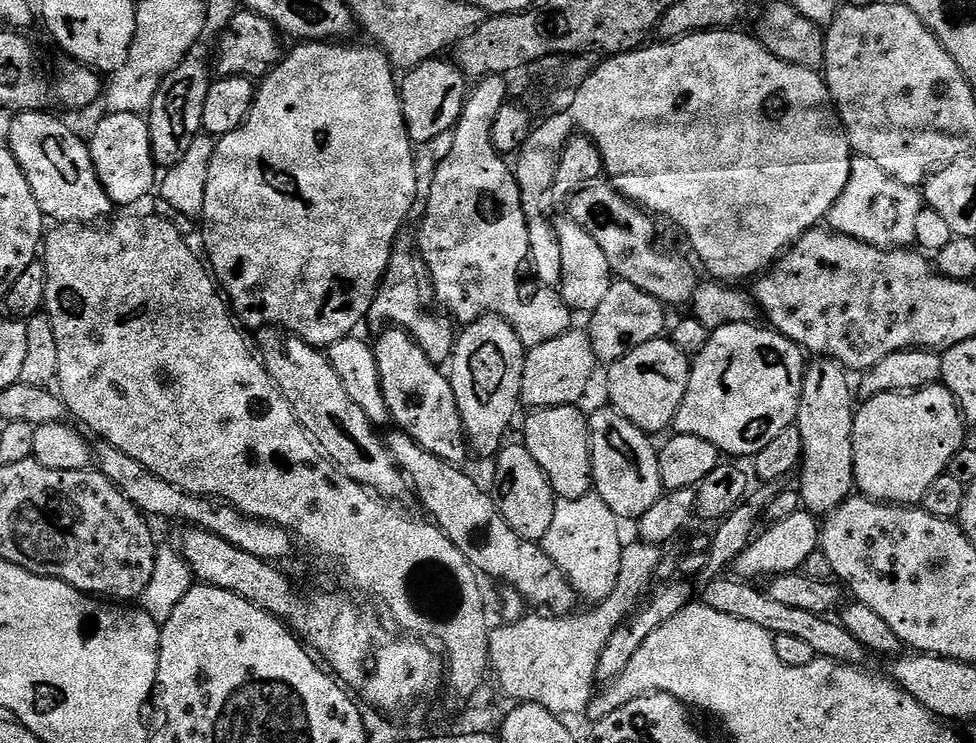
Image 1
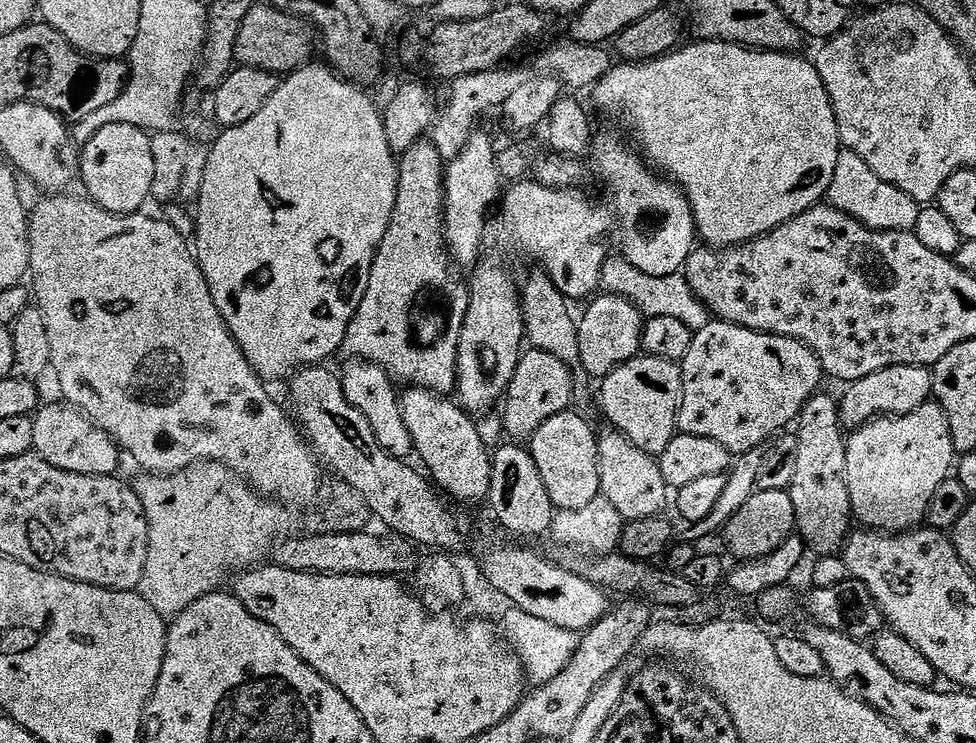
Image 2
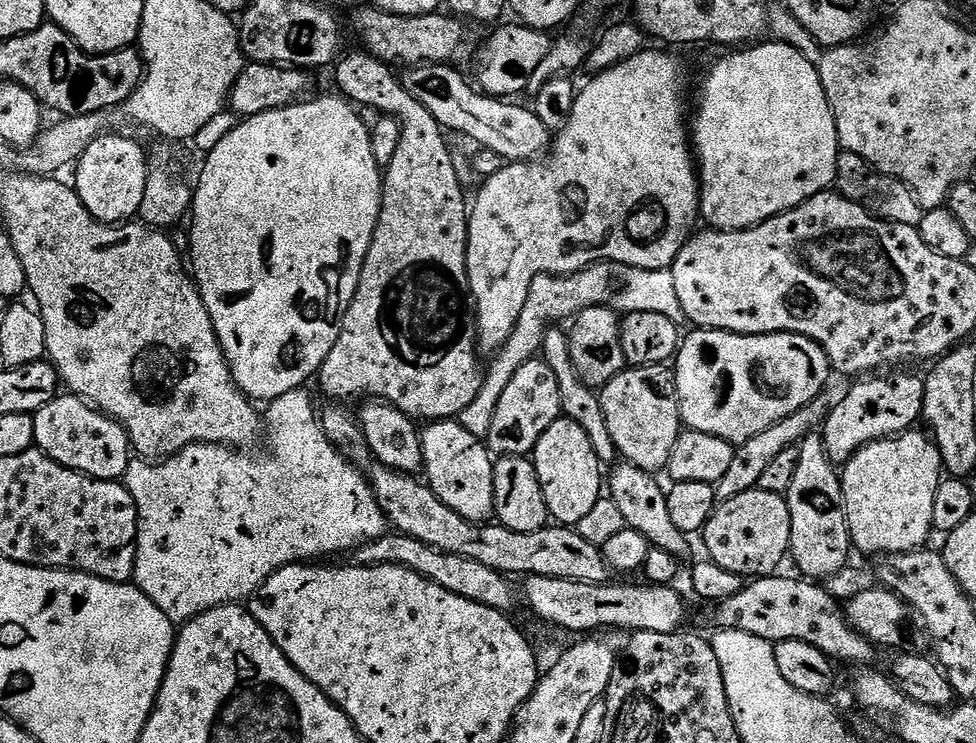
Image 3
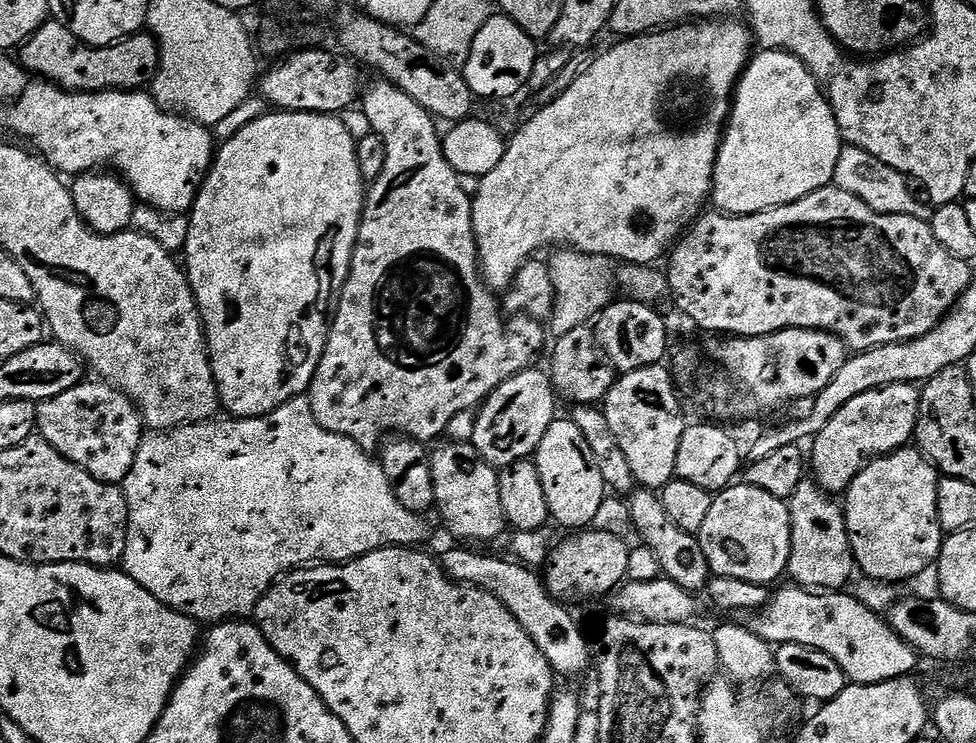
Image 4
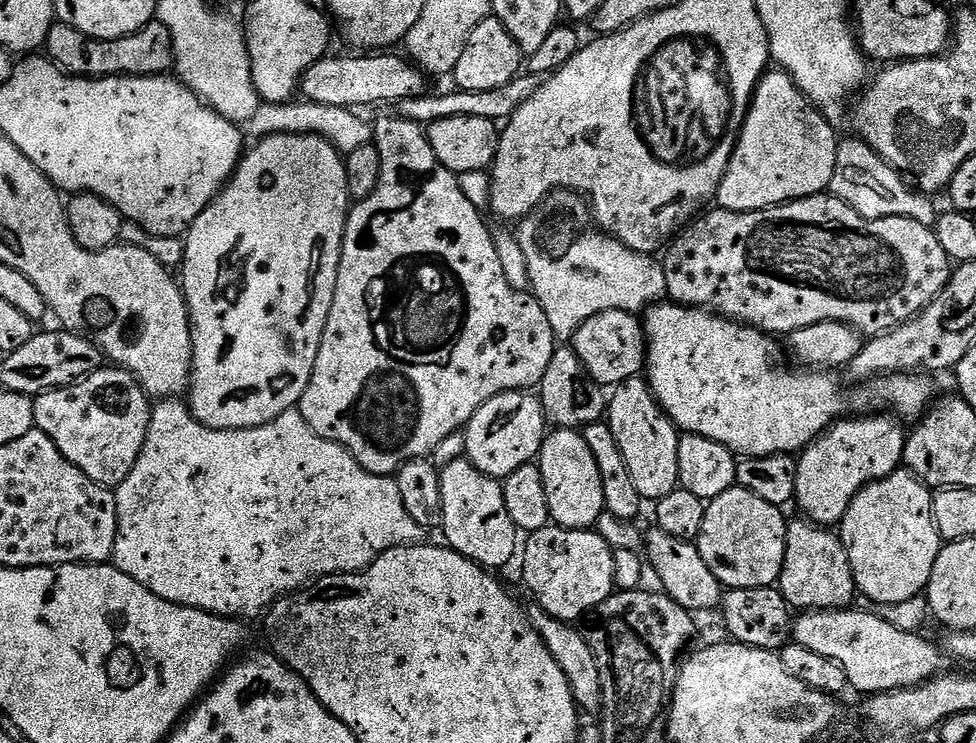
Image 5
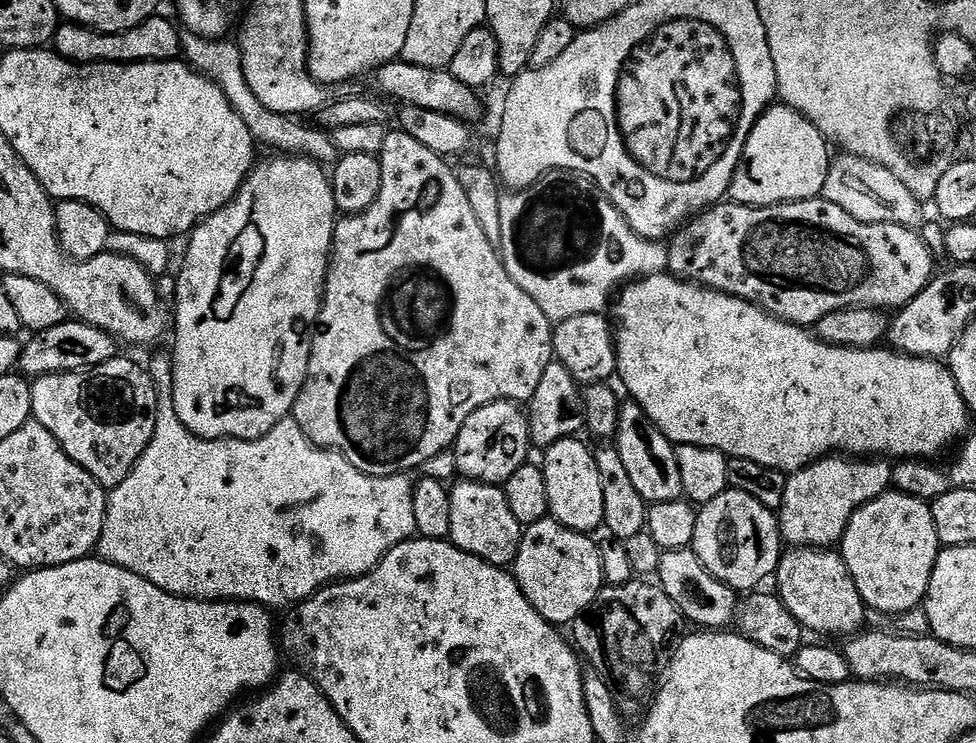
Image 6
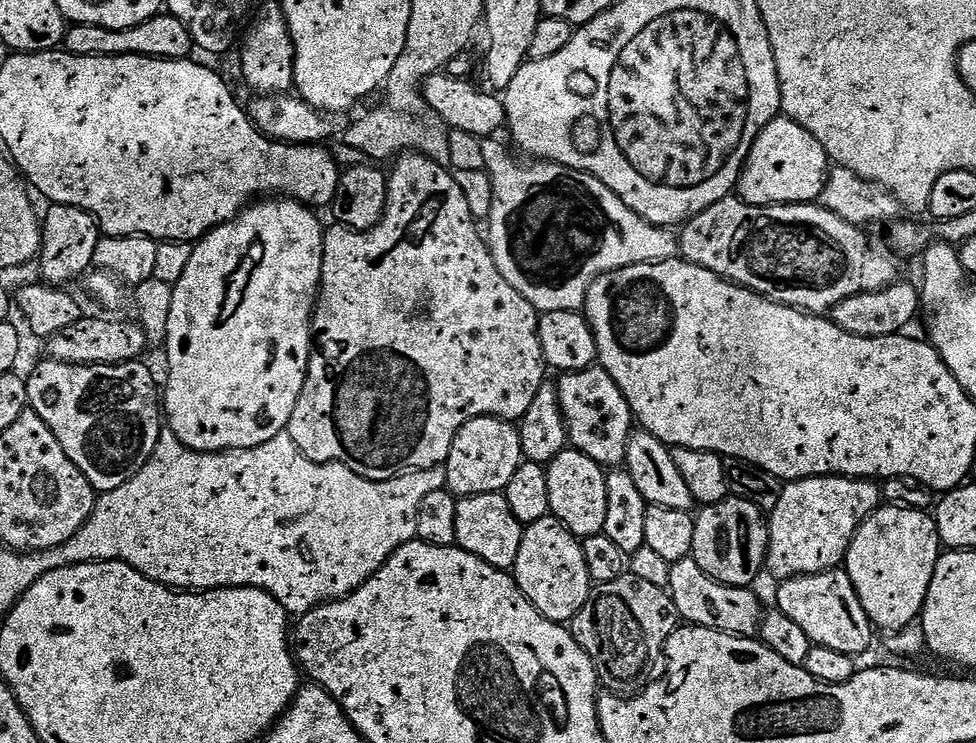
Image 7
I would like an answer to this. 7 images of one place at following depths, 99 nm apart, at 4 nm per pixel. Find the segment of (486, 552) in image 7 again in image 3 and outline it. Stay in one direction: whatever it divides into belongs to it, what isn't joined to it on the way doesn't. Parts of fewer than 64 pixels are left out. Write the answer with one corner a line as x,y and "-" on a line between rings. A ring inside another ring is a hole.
459,419
433,420
423,425
420,432
423,475
436,497
454,514
462,514
471,524
487,524
495,517
493,453
481,437
470,434

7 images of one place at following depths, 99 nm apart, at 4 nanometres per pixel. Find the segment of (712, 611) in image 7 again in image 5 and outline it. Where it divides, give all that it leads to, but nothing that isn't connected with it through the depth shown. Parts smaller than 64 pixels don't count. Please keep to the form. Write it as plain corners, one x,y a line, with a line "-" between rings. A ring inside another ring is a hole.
653,527
651,531
646,536
646,560
651,571
652,568
656,571
664,595
693,614
708,612
711,608
712,611
719,609
722,599
720,579
712,573
710,566
706,566
706,562
702,562
702,554
696,549
695,543
674,538
661,528

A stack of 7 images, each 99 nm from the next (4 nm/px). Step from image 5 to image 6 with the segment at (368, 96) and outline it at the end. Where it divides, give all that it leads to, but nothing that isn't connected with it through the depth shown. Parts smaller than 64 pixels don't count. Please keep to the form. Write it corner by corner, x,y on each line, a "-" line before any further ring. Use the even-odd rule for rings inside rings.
401,58
377,68
374,79
377,86
385,92
383,93
385,97
401,105
438,111
463,122
471,122
470,120
476,120
480,116
480,100
476,97
479,96
477,89
471,88
470,85
463,85
448,70
433,70
426,66
411,64

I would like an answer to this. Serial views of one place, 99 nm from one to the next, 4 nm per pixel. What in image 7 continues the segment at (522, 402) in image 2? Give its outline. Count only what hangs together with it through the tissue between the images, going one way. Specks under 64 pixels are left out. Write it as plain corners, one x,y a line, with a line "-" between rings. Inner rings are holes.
479,416
468,420
454,438
450,454
443,465
448,479
446,488
453,496
477,496
491,492
503,493
510,478
520,469
524,451
520,441
520,430
515,423
499,420
497,416

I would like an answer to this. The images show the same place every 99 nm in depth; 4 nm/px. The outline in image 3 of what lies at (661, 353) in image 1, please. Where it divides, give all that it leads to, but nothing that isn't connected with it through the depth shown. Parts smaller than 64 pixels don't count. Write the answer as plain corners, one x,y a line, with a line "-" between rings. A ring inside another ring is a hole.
663,364
625,367
610,383
599,389
598,395
617,453
643,472
663,473
668,467
670,450
674,450
674,442
678,442
682,431
673,369

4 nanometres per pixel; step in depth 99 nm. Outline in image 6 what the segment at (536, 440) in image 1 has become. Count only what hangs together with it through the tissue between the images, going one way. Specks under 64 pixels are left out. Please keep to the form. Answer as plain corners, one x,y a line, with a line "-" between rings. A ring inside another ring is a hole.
573,438
554,442
543,453
542,467
551,519
575,532
592,534
604,522
604,495
593,449
588,449
582,441
583,439

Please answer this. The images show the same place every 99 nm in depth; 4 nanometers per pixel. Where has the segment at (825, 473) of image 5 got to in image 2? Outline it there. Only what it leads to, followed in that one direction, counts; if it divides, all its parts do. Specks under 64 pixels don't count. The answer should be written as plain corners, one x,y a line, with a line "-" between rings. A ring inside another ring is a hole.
903,364
902,366
890,366
878,370
861,380
851,381
850,386
844,392
844,397
839,397
840,423
845,429
855,430
882,416
904,416
912,412
918,406
929,403
932,396
932,373
927,367
919,364

